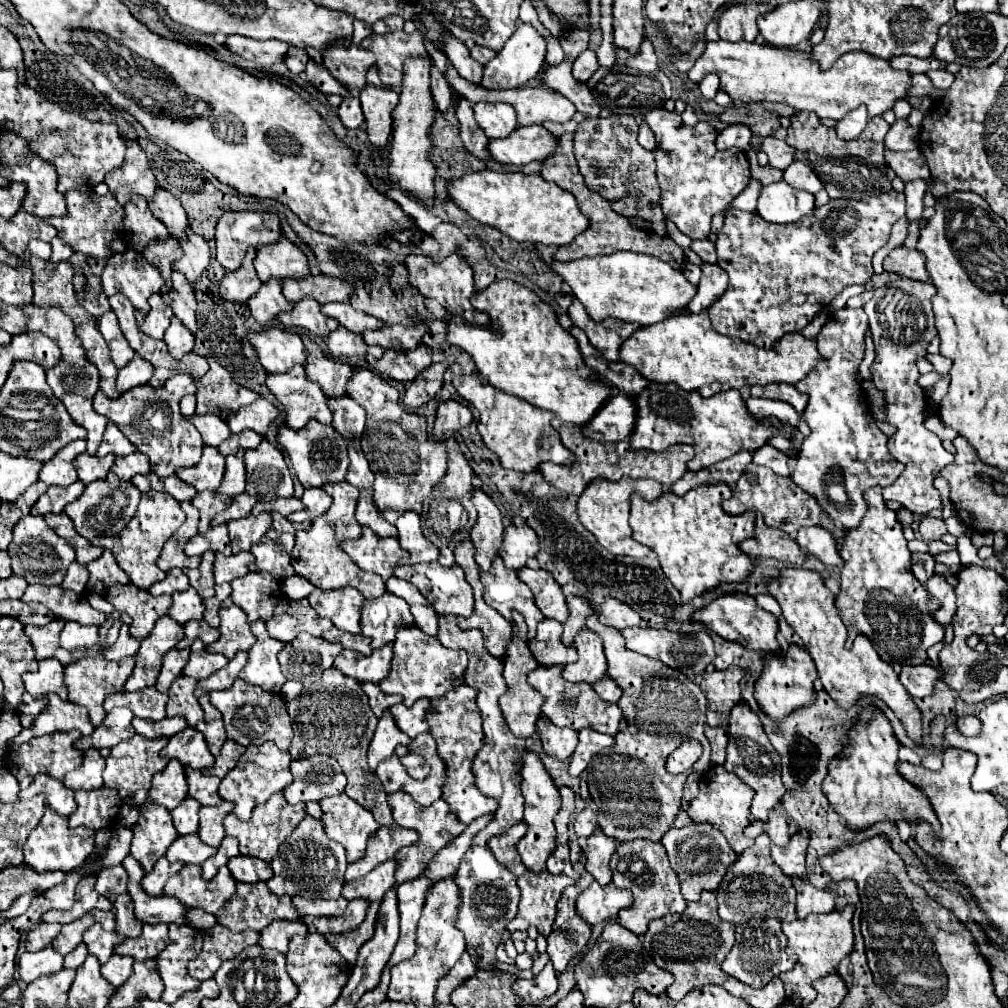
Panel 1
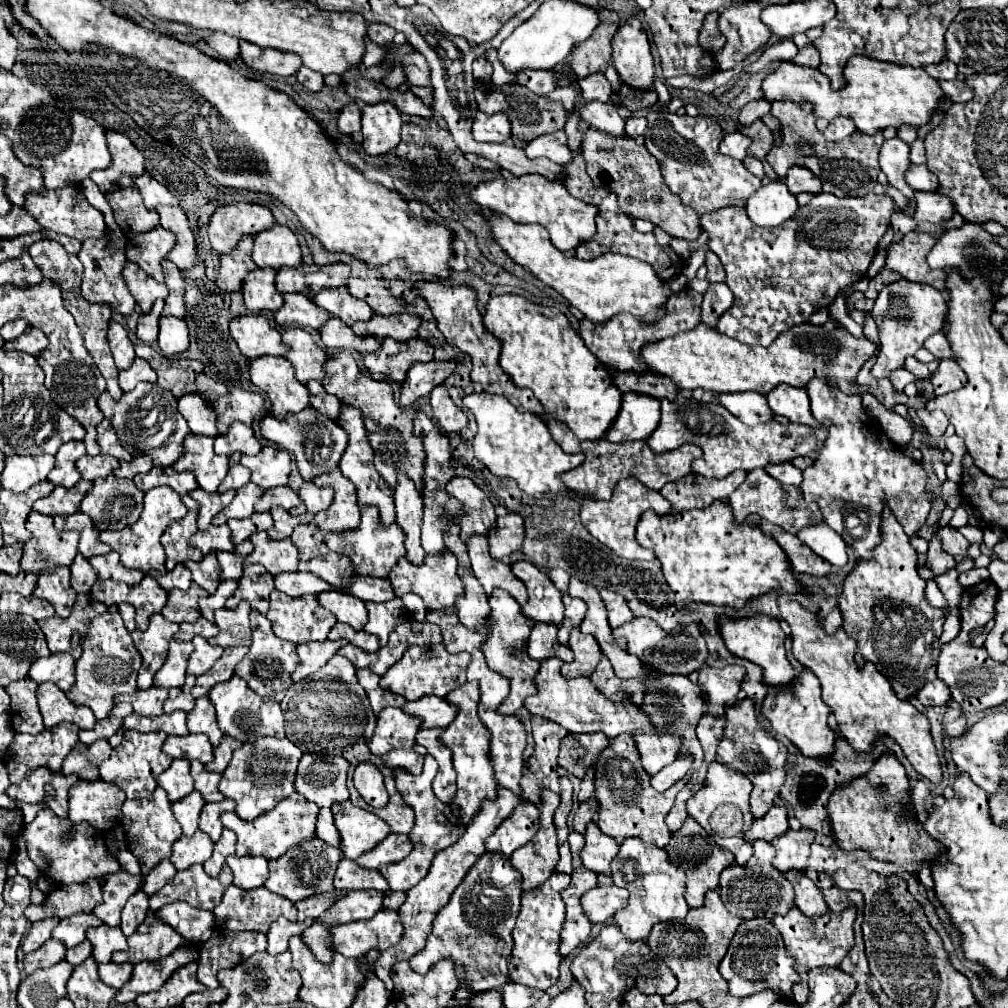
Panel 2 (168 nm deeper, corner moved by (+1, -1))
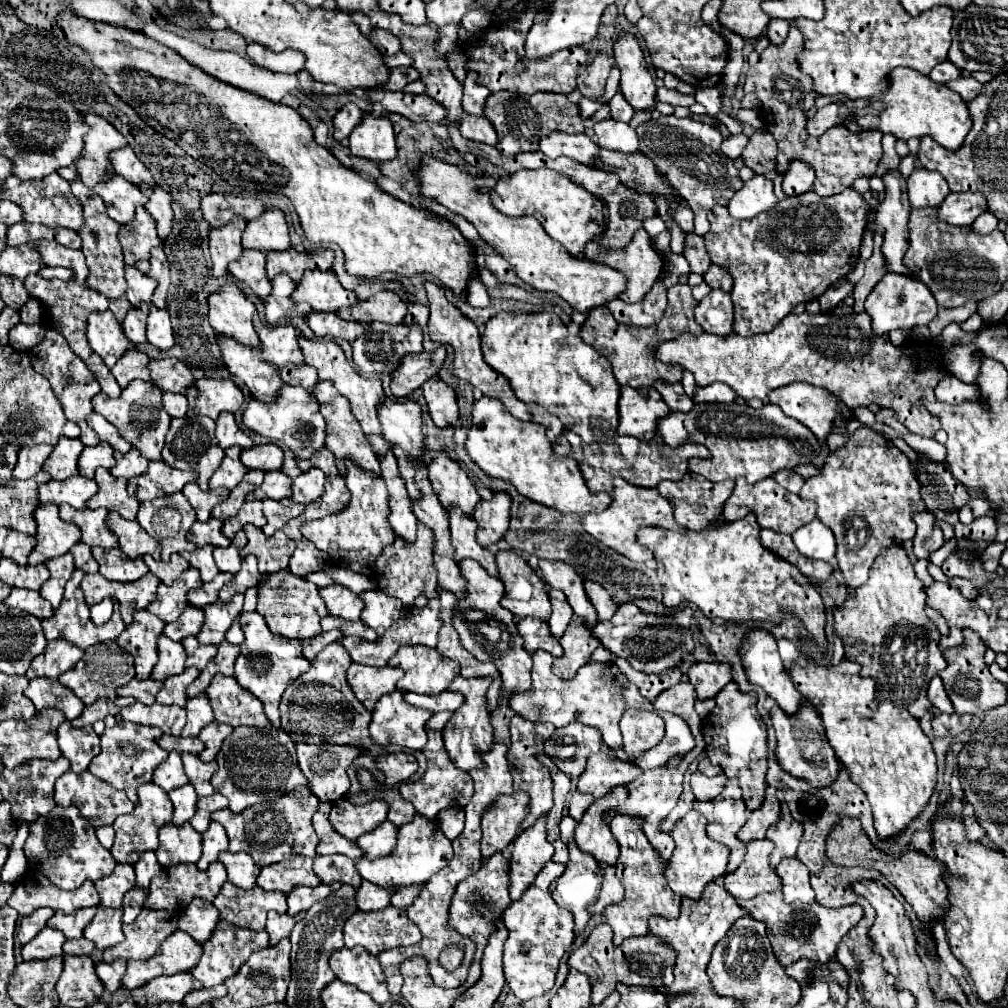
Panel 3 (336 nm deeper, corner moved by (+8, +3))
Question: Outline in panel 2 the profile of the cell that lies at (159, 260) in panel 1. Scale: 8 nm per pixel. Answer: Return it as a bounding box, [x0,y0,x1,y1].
[126,227,174,283]

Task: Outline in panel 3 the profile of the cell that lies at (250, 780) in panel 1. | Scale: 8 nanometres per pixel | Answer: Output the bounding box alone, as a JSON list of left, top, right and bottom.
[211,727,307,813]

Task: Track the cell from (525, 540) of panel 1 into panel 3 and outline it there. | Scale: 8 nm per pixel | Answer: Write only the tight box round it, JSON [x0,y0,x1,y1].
[473,491,511,547]

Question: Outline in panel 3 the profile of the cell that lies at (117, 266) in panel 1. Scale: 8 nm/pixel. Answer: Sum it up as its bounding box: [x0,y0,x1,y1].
[125,267,157,307]

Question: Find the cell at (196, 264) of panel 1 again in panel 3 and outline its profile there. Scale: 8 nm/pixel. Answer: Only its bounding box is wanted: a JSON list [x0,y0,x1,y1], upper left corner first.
[143,187,173,241]

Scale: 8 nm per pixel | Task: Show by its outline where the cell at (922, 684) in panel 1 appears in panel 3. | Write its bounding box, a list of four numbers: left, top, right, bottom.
[927,677,953,713]

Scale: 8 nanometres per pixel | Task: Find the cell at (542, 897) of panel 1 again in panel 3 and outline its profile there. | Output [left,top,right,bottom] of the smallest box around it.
[503,861,573,1001]

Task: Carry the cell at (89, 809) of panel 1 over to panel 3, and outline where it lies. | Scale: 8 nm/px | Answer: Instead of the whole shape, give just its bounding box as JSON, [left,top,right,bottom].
[55,771,135,827]

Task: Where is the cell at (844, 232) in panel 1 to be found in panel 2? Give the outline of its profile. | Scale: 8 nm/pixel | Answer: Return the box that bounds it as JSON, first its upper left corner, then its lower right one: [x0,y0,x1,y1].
[700,193,894,347]

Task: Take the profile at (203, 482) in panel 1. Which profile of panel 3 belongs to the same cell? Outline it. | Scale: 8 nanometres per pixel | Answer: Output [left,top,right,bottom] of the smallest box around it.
[163,417,225,491]

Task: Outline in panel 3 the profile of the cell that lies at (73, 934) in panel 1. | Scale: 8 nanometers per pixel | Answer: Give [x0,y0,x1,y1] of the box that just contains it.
[47,907,97,939]

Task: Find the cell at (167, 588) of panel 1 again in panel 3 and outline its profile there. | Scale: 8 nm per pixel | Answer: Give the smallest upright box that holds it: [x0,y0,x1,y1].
[143,555,189,585]

